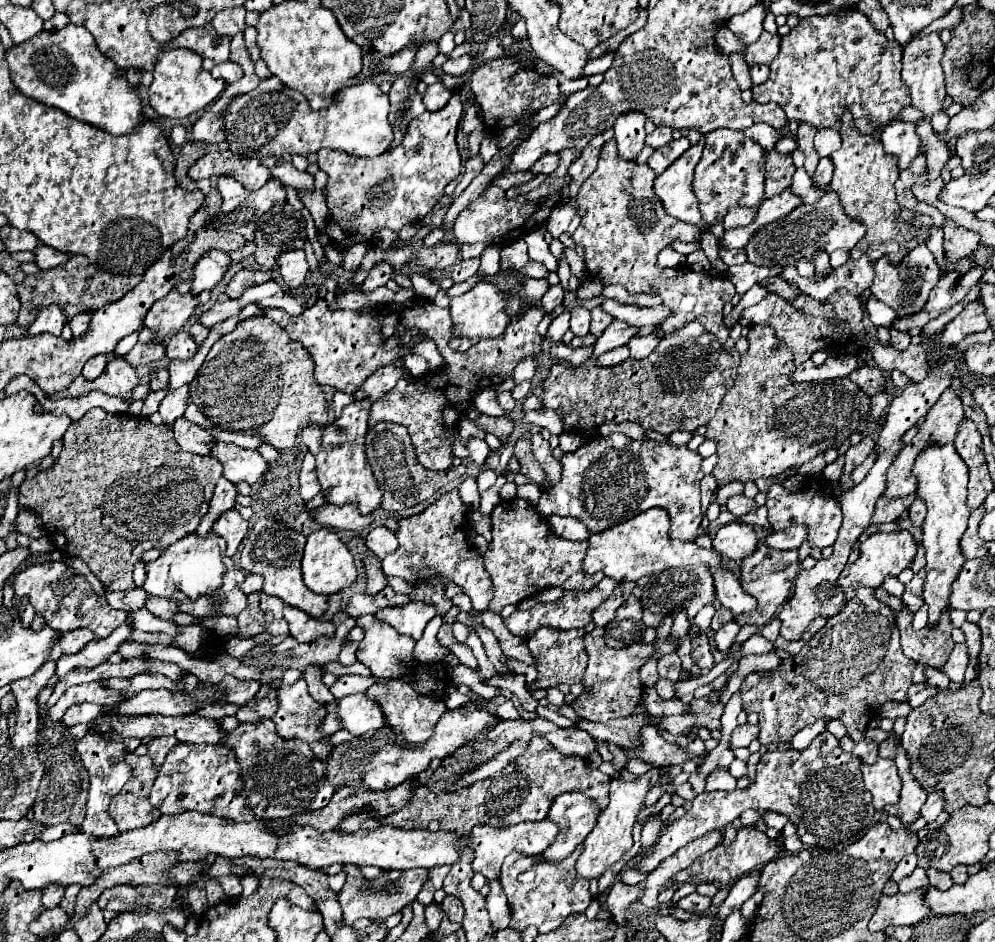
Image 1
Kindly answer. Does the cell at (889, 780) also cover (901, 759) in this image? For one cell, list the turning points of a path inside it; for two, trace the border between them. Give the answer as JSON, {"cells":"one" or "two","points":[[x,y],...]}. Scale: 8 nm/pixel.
{"cells":"two","points":[[884,810],[885,807],[898,802],[902,789],[902,779],[894,759]]}

